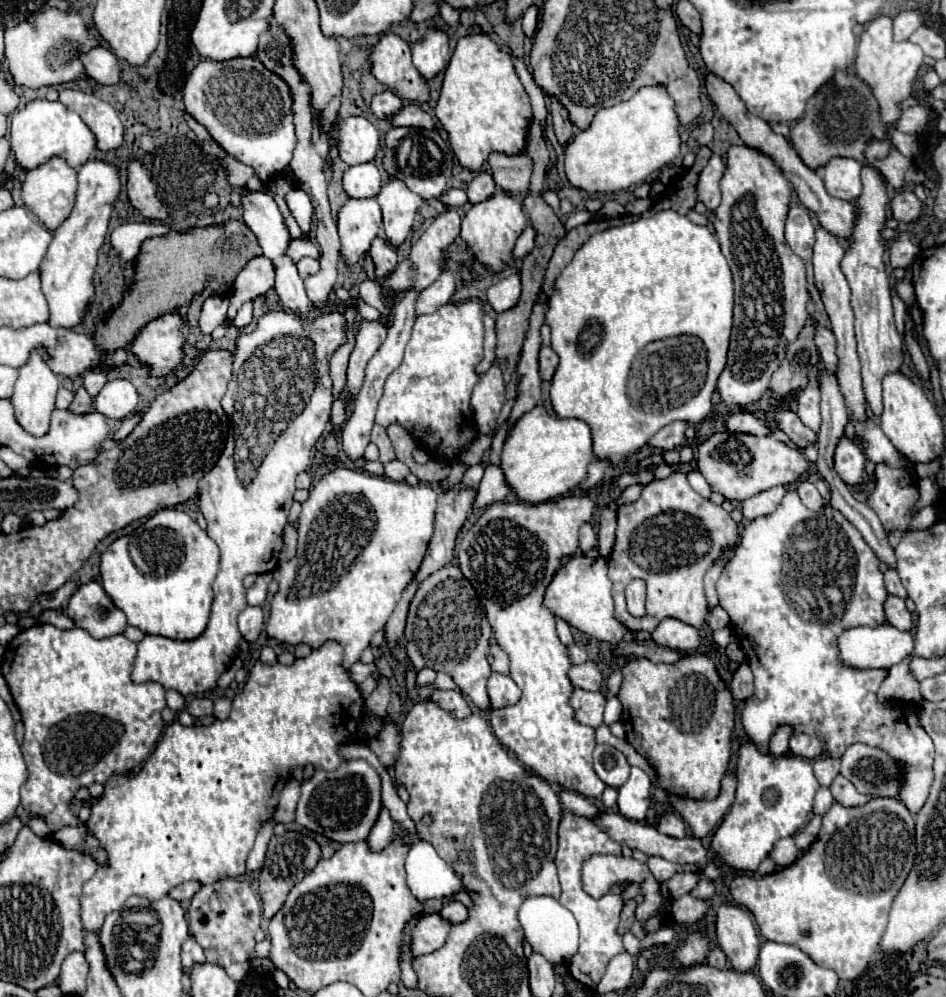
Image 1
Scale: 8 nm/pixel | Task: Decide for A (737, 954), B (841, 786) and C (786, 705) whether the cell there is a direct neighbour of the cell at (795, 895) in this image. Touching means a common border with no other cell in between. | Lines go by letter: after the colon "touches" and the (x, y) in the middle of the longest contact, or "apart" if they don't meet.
A: touches (752, 918)
B: touches (850, 806)
C: touches (906, 807)

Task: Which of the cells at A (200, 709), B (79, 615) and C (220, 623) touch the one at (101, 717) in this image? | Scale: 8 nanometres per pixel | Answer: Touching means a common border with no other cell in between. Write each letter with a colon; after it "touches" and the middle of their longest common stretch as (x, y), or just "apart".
A: apart
B: touches (96, 638)
C: touches (144, 681)

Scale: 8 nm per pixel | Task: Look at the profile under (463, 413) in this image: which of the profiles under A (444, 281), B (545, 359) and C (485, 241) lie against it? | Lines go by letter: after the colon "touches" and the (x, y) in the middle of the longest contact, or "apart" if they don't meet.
A: touches (434, 311)
B: apart
C: apart

